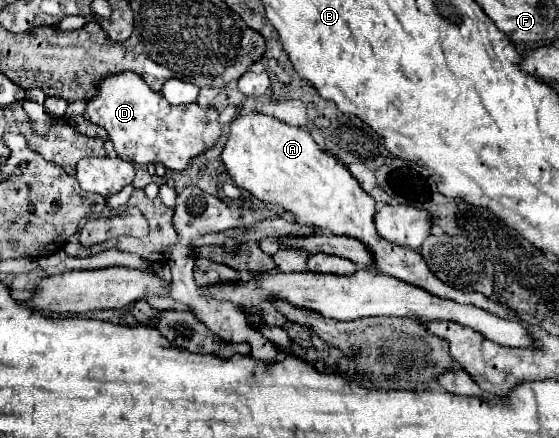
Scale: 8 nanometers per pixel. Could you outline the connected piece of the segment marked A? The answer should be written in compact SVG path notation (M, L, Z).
M262 112L238 114L230 124L230 136L222 150L222 162L228 170L230 180L238 188L248 190L252 196L266 204L282 206L286 212L294 216L298 224L308 224L328 234L346 234L368 244L370 250L374 252L374 268L378 272L420 286L440 298L448 300L452 298L462 304L474 304L504 318L516 316L516 312L512 312L508 306L496 304L486 296L448 288L448 284L436 280L436 276L428 272L420 252L384 240L374 228L376 212L374 198L360 188L358 180L346 168L338 166L334 158L330 158L326 152L318 148L318 144L314 142L312 134L306 128L290 126Z

